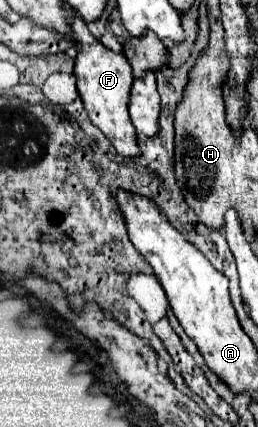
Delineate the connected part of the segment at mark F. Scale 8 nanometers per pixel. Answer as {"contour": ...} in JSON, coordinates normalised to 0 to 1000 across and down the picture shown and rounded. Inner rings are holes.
{"contour":[[[318,40],[279,44],[279,73],[287,91],[302,105],[318,105],[318,119],[295,133],[287,152],[287,180],[295,180],[295,204],[310,218],[310,232],[326,241],[326,255],[349,274],[349,283],[411,316],[411,326],[442,340],[457,363],[473,368],[535,368],[535,326],[527,326],[527,302],[512,297],[504,269],[496,269],[496,241],[504,241],[504,204],[519,194],[512,157],[488,143],[481,129],[457,129],[426,115],[411,115],[388,96],[357,87],[341,73],[333,54]]]}

